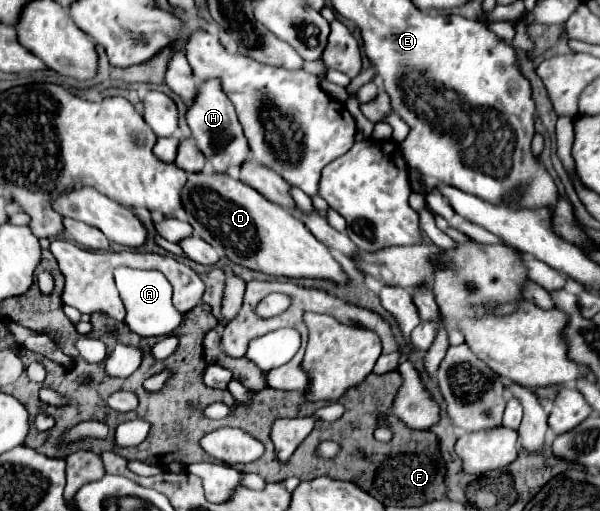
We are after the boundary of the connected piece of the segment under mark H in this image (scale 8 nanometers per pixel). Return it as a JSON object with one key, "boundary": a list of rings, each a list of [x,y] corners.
{"boundary":[[[210,78],[198,84],[196,96],[186,110],[186,124],[190,126],[192,138],[196,140],[198,148],[216,172],[226,172],[230,166],[242,166],[242,162],[248,158],[246,136],[236,118],[234,106],[222,90],[222,82],[218,78]]]}

